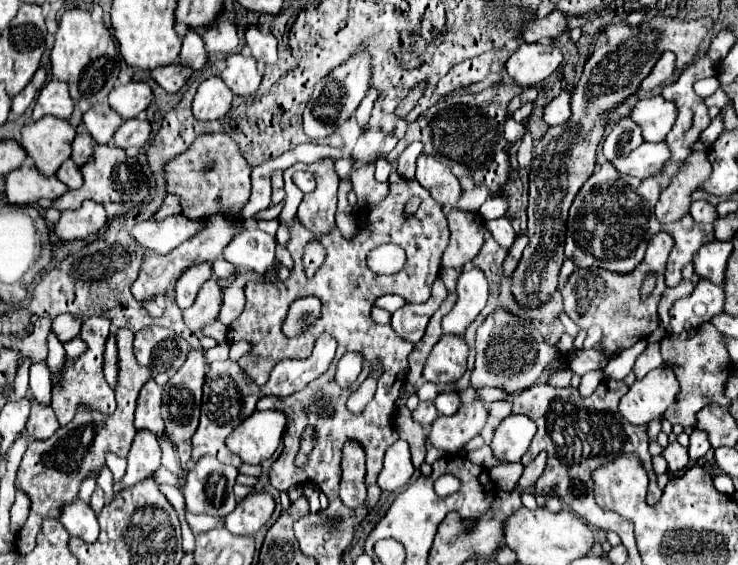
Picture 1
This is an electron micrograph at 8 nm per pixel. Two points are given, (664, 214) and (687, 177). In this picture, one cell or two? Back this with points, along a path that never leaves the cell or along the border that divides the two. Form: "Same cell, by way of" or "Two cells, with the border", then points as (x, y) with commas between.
Same cell, by way of (677, 199)

